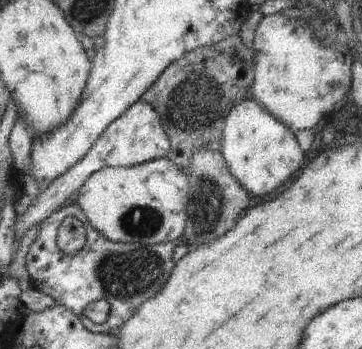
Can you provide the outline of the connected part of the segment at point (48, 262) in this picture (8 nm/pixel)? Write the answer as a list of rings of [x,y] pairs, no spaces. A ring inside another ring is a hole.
[[[71,202],[57,209],[41,223],[41,230],[26,256],[26,268],[32,286],[51,296],[57,304],[71,309],[81,318],[87,330],[109,333],[121,328],[144,302],[165,286],[176,265],[173,262],[173,250],[177,245],[173,242],[149,246],[139,243],[114,243],[97,232],[79,205]],[[67,216],[75,216],[81,220],[86,230],[85,245],[73,256],[63,253],[57,247],[56,241],[57,229]],[[101,298],[105,298],[109,303],[110,312],[106,322],[98,325],[85,317],[83,312],[91,302],[97,302]]]

